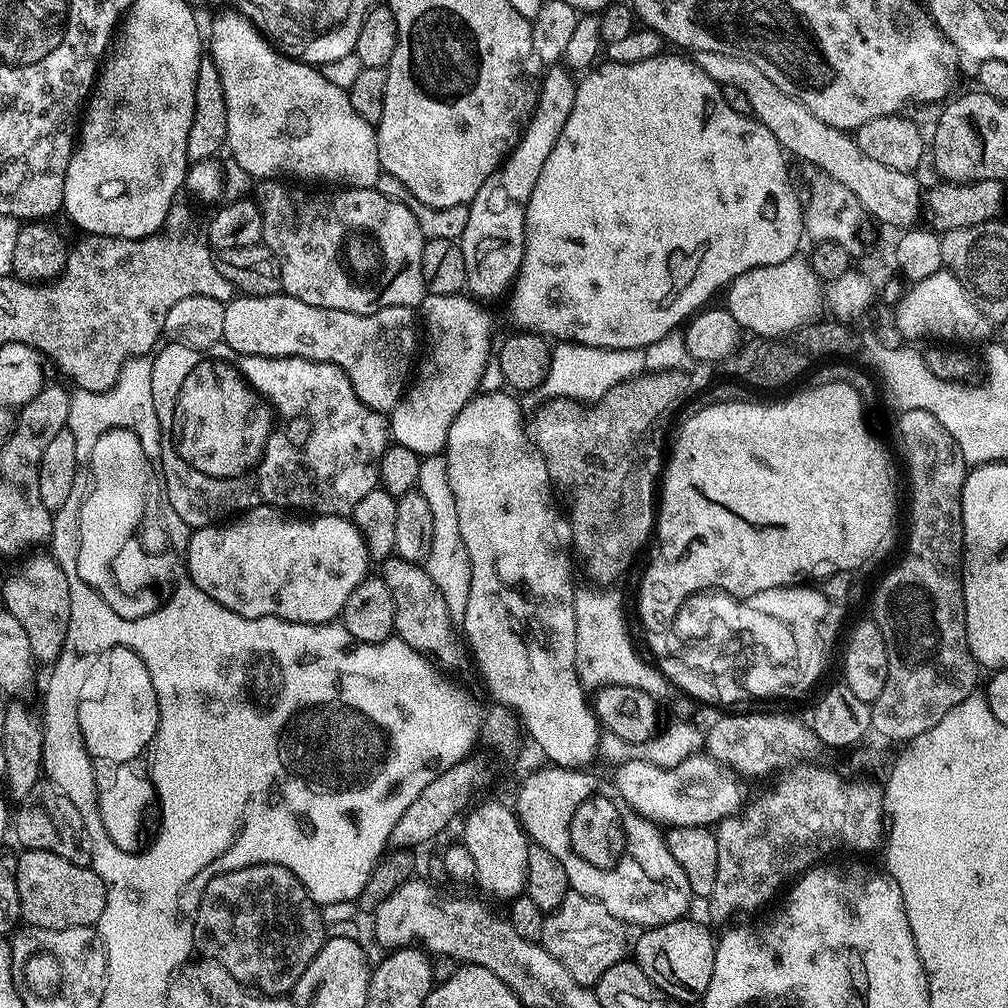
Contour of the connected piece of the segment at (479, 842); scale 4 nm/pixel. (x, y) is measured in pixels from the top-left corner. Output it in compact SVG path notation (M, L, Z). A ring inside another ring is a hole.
M488 800L474 808L463 817L465 820L462 842L466 850L474 854L475 883L480 884L482 891L497 896L498 899L504 900L503 902L511 901L524 892L526 854L530 841L520 827L515 811L509 805L507 808L496 800Z

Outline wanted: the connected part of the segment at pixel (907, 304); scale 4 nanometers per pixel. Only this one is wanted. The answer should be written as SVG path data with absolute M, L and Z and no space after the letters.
M947 270L935 272L929 278L913 283L895 305L894 312L895 326L908 342L928 340L924 342L967 344L966 342L985 343L992 338L993 321L974 306L965 288Z

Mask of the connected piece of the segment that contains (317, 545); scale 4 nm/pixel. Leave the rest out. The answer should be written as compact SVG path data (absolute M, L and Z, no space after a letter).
M263 504L260 508L249 508L247 512L241 512L235 518L227 522L217 522L207 524L205 528L197 528L188 537L188 549L184 551L184 562L188 569L188 577L192 584L202 590L214 602L218 602L224 611L233 612L239 616L250 618L266 618L267 616L276 616L279 620L288 620L292 624L331 624L343 613L346 606L346 598L354 594L354 590L369 575L370 557L368 546L364 541L362 534L352 523L351 519L342 516L318 516L311 518L301 518L296 514L289 514L287 511L273 508L270 504Z

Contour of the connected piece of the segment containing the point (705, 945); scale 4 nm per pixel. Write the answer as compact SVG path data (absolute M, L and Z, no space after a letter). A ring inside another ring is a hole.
M692 918L666 922L657 928L649 928L639 933L636 940L636 965L673 1001L692 1004L703 1001L704 992L710 986L710 974L714 974L714 954L716 940Z

